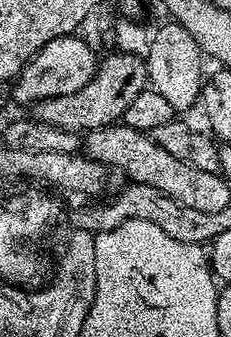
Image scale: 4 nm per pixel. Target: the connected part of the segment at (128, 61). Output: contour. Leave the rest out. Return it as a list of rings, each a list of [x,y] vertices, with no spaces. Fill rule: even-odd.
[[[111,51],[106,56],[104,61],[102,58],[98,62],[93,79],[89,79],[89,83],[85,83],[81,91],[34,102],[34,120],[80,135],[107,129],[113,124],[122,122],[125,107],[129,107],[129,103],[133,103],[133,99],[137,99],[137,95],[141,95],[141,91],[148,88],[147,63],[144,58],[122,51]]]

